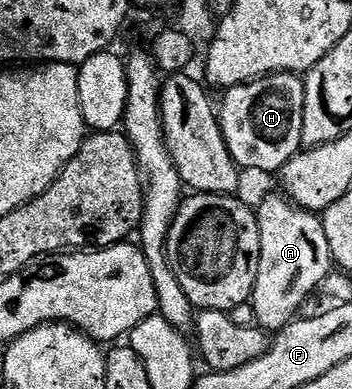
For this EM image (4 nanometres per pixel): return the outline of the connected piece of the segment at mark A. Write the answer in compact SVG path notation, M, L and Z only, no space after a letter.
M279 198L262 200L256 211L260 260L250 302L256 323L269 333L280 331L287 323L293 322L301 314L300 306L319 292L320 283L334 271L323 218L303 211L287 198Z

